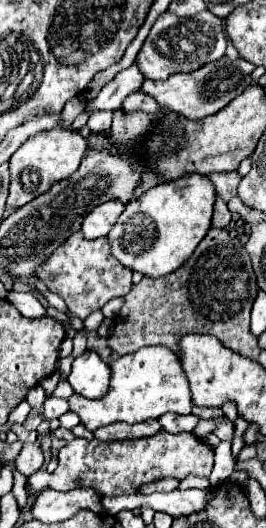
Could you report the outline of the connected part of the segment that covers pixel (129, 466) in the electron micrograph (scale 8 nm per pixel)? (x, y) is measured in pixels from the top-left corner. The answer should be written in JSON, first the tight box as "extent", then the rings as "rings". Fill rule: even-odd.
{"extent":[25,430,214,496],"rings":[[[160,430],[150,438],[126,440],[126,442],[98,442],[74,438],[64,448],[60,448],[60,464],[49,474],[38,470],[26,478],[25,486],[34,494],[46,487],[68,492],[74,488],[92,488],[98,490],[100,496],[124,496],[138,494],[142,486],[158,482],[162,478],[184,480],[186,476],[202,476],[210,478],[214,466],[214,450],[192,432],[170,434]]]}

